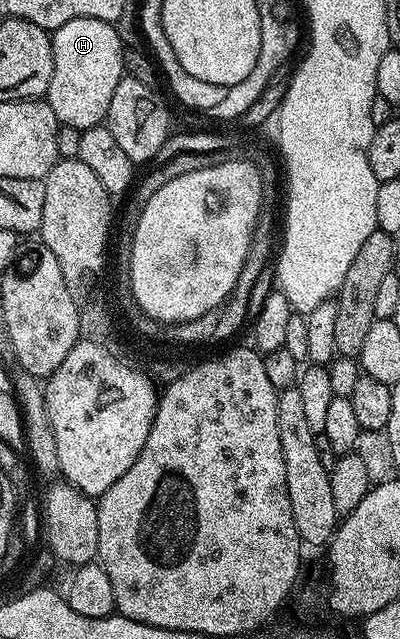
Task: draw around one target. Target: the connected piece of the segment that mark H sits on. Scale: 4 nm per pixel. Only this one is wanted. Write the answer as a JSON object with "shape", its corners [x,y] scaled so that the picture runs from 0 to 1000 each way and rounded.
{"shape":[[[175,30],[175,36],[155,36],[128,53],[130,59],[130,116],[125,136],[115,147],[120,164],[135,174],[153,197],[173,196],[198,205],[253,194],[268,185],[275,155],[285,152],[285,136],[295,136],[310,113],[310,78],[315,66],[300,59],[293,41],[255,30]]]}

